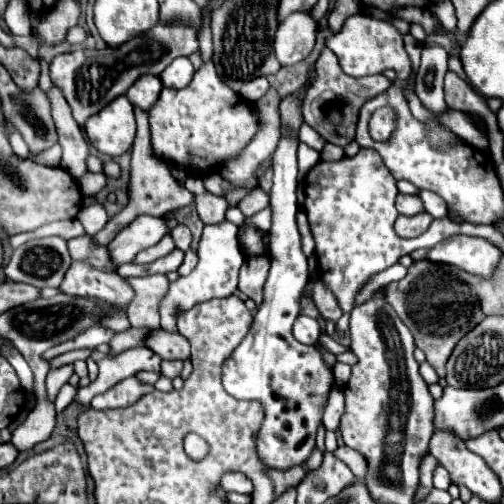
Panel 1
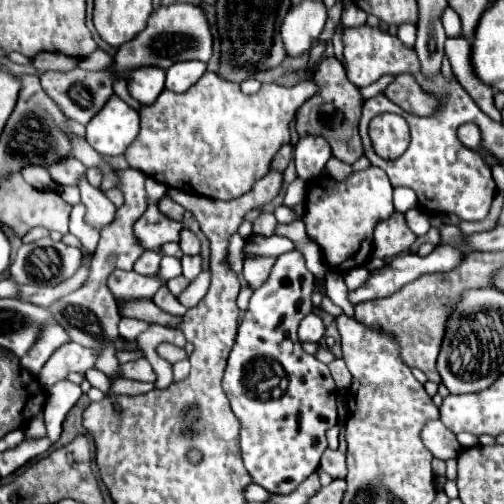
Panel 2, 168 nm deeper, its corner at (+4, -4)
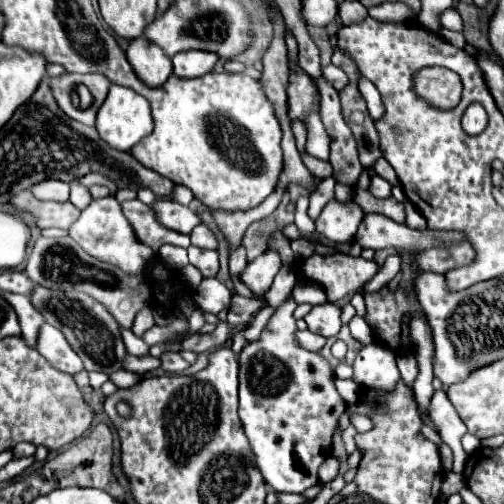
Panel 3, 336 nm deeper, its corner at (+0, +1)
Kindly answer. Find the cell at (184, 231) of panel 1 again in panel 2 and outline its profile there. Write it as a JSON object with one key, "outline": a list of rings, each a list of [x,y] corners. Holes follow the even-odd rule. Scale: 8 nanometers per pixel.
{"outline":[[[184,228],[180,232],[180,242],[178,244],[180,244],[184,254],[198,254],[200,252],[200,242],[198,242],[196,234],[192,230],[188,230],[188,228]]]}

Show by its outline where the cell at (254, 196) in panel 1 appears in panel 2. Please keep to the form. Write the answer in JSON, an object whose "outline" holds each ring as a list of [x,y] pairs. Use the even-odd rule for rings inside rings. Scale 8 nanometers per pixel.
{"outline":[[[260,212],[260,216],[258,216],[258,218],[254,220],[254,224],[252,224],[252,230],[254,230],[254,234],[260,234],[260,236],[272,236],[274,226],[276,226],[274,214],[270,214],[270,212]]]}

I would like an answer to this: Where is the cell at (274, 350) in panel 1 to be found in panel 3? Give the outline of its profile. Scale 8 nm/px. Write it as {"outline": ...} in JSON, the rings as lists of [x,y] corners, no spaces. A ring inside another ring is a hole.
{"outline":[[[290,297],[284,305],[276,309],[268,325],[262,329],[258,341],[248,343],[240,355],[240,419],[250,441],[250,447],[256,455],[258,469],[264,475],[264,481],[278,493],[304,493],[308,487],[314,487],[318,481],[318,467],[330,457],[332,451],[332,431],[338,417],[344,413],[346,403],[334,387],[332,367],[318,353],[310,353],[298,347],[294,339],[296,319],[292,317],[296,309],[294,299]]]}

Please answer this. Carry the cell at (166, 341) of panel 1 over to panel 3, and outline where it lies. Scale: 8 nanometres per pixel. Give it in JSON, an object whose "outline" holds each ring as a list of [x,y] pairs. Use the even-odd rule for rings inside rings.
{"outline":[[[46,323],[40,327],[40,337],[36,339],[36,351],[64,373],[74,375],[84,369],[80,357],[72,351],[64,335],[56,327],[50,327]]]}

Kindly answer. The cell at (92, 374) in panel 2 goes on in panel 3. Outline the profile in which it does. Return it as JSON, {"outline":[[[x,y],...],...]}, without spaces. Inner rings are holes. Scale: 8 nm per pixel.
{"outline":[[[120,369],[120,371],[116,371],[116,373],[110,375],[110,381],[112,381],[116,387],[132,387],[132,385],[136,385],[140,379],[142,379],[142,377],[140,377],[138,373],[124,371],[124,369]]]}

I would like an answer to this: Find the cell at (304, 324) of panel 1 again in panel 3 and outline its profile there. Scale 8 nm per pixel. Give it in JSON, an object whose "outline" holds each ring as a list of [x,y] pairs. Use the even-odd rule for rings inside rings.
{"outline":[[[322,303],[322,305],[314,305],[310,309],[310,313],[304,317],[304,321],[308,323],[308,329],[312,333],[318,333],[322,337],[334,337],[338,335],[342,321],[340,321],[340,307],[334,303]]]}

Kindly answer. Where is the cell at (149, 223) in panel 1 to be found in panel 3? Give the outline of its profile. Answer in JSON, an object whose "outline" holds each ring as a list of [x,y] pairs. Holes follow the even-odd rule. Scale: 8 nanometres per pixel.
{"outline":[[[158,201],[152,207],[158,215],[158,221],[164,227],[174,229],[178,233],[190,233],[196,225],[202,223],[198,213],[194,213],[190,207],[184,207],[184,205],[174,203],[174,201]]]}

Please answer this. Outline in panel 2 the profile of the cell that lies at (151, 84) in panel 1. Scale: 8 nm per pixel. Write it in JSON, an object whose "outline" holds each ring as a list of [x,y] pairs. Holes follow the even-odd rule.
{"outline":[[[138,68],[128,76],[128,92],[140,104],[152,104],[164,90],[164,70],[160,68]]]}

